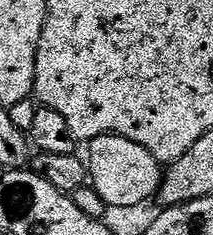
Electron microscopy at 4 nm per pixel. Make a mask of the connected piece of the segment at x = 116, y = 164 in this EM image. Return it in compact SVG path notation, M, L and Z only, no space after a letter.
M109 133L87 142L86 149L87 174L91 188L104 199L107 208L130 209L157 194L162 183L162 167L151 152L145 151L140 144Z

